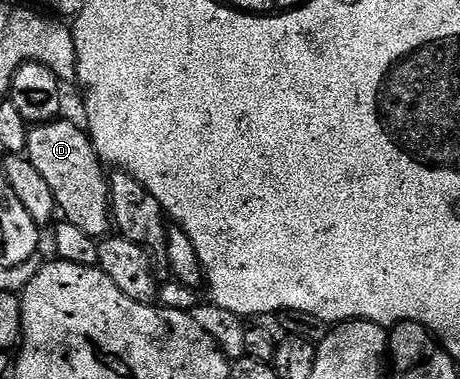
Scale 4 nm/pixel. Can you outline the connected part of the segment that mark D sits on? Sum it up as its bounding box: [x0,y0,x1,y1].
[26,117,110,236]

